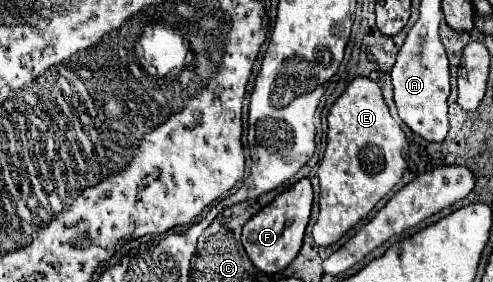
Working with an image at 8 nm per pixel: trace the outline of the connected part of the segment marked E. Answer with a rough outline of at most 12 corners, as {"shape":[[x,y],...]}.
{"shape":[[377,82],[327,116],[313,240],[335,244],[407,170]]}

